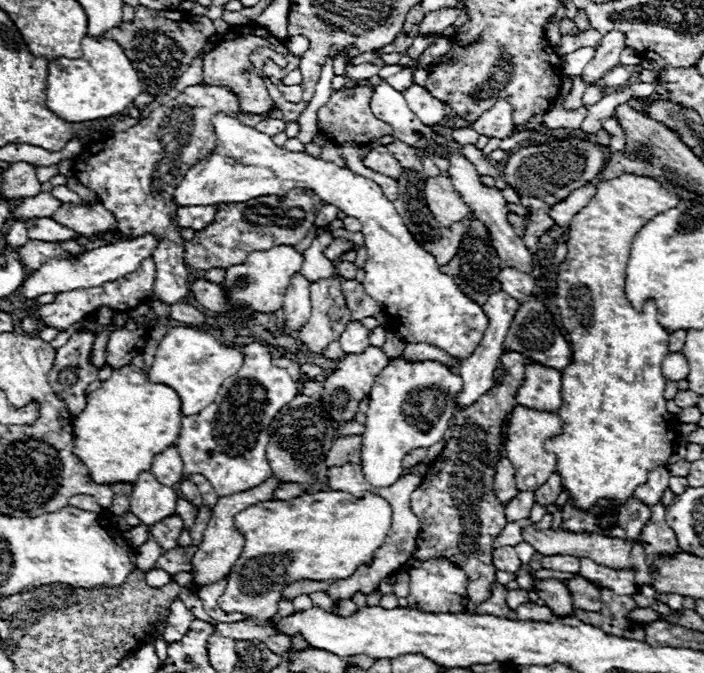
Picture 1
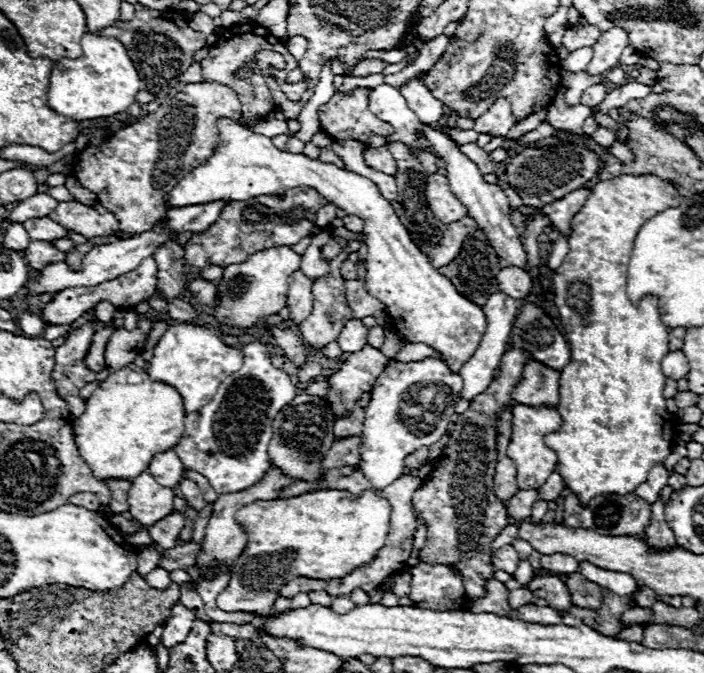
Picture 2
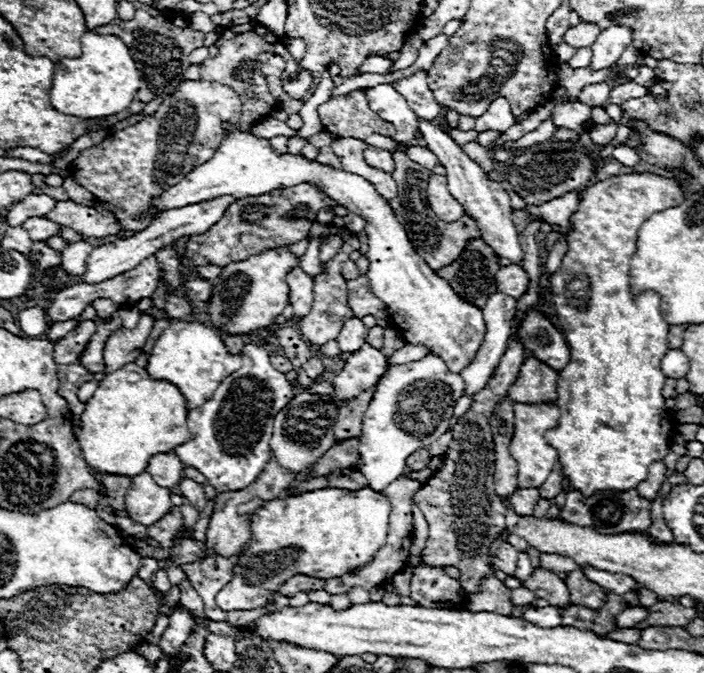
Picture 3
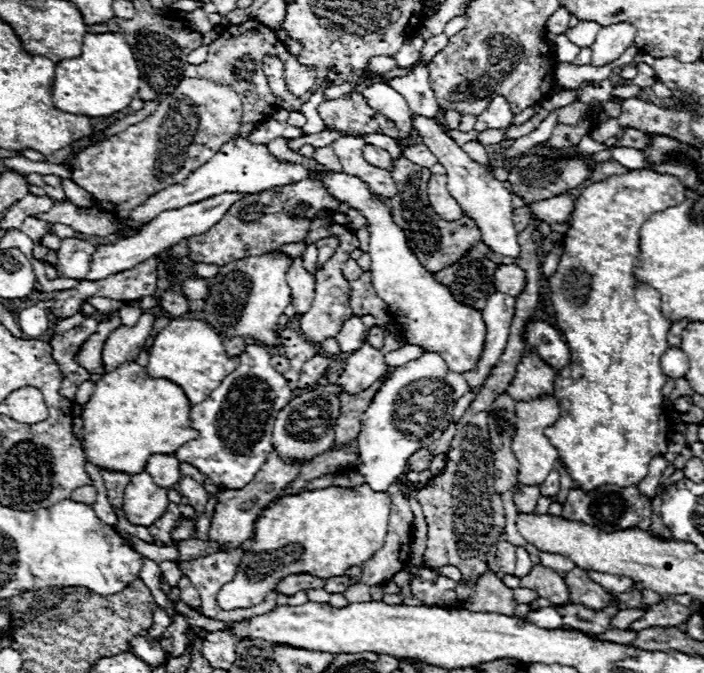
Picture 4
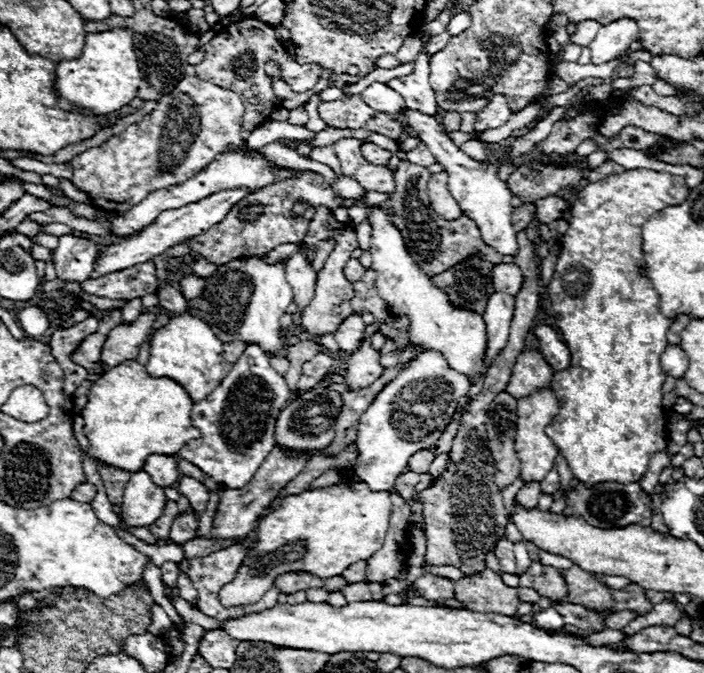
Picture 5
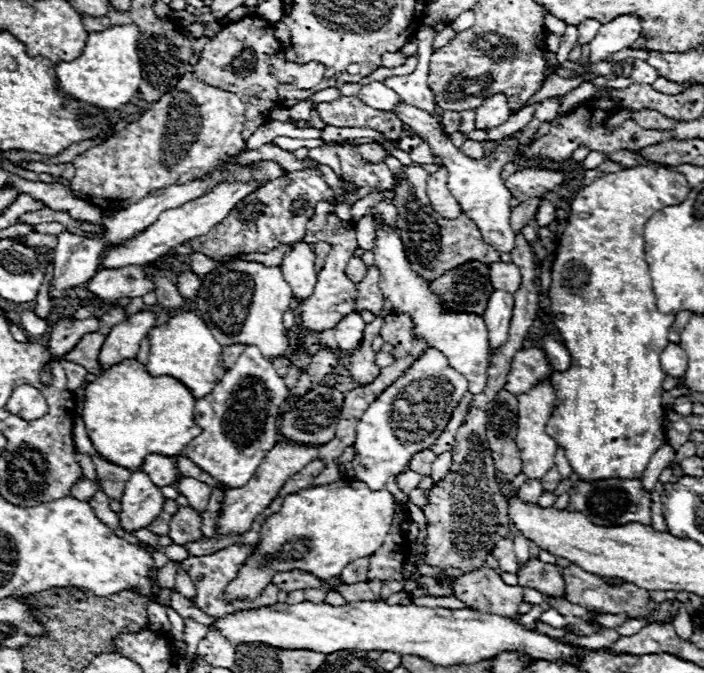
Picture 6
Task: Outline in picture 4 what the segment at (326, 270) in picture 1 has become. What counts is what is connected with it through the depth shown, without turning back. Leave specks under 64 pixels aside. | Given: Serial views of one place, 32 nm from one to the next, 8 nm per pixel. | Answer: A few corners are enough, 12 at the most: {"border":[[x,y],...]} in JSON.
{"border":[[316,244],[306,248],[302,260],[308,272],[316,270],[318,248]]}

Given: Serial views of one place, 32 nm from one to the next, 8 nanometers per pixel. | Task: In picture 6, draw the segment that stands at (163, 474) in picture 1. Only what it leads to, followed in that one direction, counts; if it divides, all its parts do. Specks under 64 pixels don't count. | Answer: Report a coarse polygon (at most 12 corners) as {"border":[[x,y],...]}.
{"border":[[150,454],[142,470],[156,486],[178,480],[176,458]]}

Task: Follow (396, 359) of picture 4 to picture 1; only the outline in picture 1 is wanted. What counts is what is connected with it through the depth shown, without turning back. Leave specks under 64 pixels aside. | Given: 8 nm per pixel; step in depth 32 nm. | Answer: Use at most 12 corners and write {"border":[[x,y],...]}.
{"border":[[426,342],[406,344],[408,362],[436,360],[452,370],[456,358]]}

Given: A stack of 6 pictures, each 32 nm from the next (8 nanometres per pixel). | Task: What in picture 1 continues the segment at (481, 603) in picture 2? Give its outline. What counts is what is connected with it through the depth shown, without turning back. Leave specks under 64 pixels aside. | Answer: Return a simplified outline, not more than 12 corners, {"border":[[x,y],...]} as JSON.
{"border":[[492,586],[492,596],[478,608],[480,614],[506,618],[506,588]]}

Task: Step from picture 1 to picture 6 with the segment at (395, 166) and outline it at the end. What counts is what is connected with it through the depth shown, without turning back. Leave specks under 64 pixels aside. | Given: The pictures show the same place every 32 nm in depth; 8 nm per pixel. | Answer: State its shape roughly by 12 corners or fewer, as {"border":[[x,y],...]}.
{"border":[[374,142],[360,144],[364,160],[378,164],[386,160],[386,150]]}

